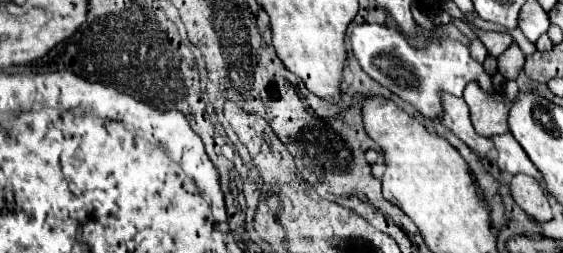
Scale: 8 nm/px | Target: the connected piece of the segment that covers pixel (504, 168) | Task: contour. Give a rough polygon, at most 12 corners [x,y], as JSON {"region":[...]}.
{"region":[[509,132],[491,136],[497,166],[511,176],[527,174],[547,190],[541,172]]}

